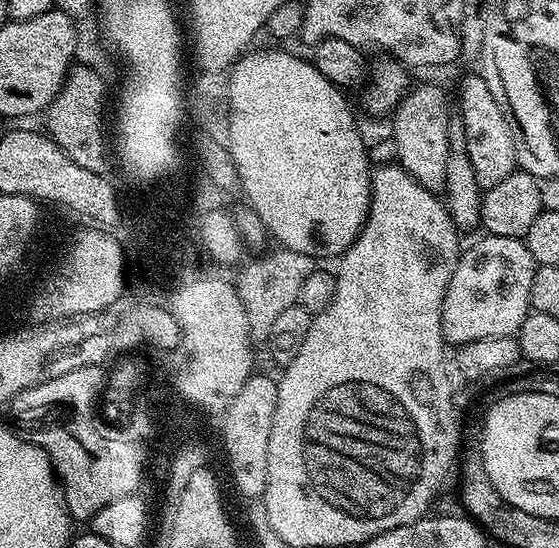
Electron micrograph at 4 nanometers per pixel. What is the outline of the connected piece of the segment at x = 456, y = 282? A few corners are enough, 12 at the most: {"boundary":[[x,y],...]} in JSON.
{"boundary":[[520,238],[462,249],[446,343],[516,335],[538,265]]}

